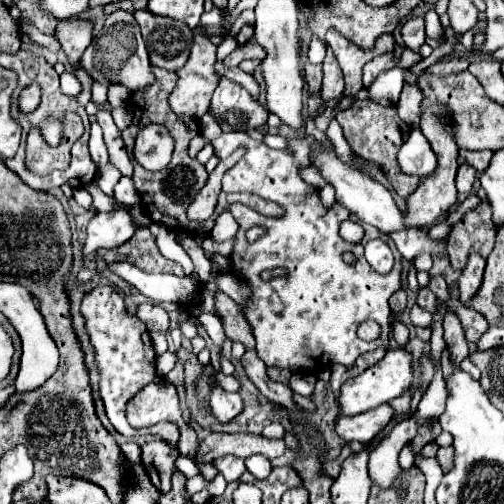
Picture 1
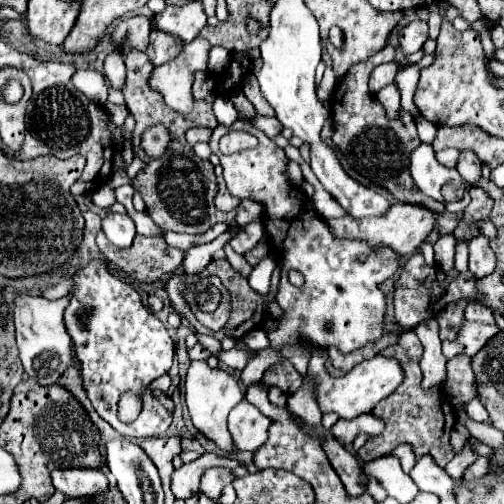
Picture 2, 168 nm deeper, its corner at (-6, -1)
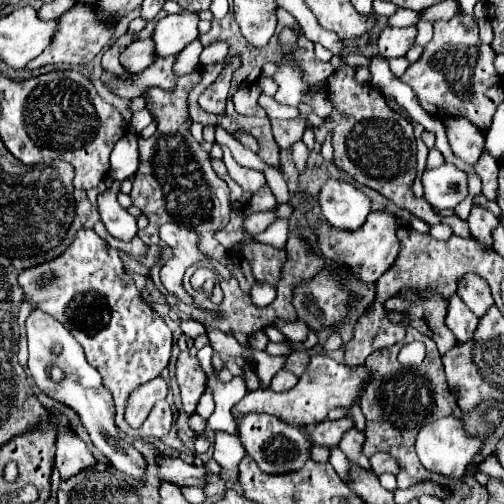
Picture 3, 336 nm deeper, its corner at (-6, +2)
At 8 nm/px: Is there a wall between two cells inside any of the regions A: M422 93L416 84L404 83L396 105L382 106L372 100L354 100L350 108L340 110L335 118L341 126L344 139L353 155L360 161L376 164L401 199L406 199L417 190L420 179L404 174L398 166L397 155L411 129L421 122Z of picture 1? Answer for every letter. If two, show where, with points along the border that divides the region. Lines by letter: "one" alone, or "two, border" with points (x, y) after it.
A: two, border (395, 105), (398, 116), (411, 128)

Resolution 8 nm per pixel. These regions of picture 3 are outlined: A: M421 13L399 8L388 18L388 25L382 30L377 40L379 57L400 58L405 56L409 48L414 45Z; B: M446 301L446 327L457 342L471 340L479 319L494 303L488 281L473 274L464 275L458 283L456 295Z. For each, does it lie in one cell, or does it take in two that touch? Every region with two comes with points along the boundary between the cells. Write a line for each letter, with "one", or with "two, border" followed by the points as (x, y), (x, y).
A: two, border (414, 25), (400, 26), (387, 26)
B: two, border (456, 295), (467, 307), (478, 319)

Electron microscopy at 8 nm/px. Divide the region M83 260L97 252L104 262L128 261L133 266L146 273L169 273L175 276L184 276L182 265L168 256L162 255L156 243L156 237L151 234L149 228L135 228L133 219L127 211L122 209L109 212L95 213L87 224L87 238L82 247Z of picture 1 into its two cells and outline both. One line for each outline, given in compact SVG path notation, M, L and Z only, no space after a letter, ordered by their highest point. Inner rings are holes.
M125 210L95 213L87 224L87 238L82 247L83 260L98 249L117 249L134 237L136 230L133 219Z
M138 227L134 237L117 249L98 249L97 255L102 257L107 264L128 261L146 273L185 275L180 263L161 254L156 237L146 227Z

